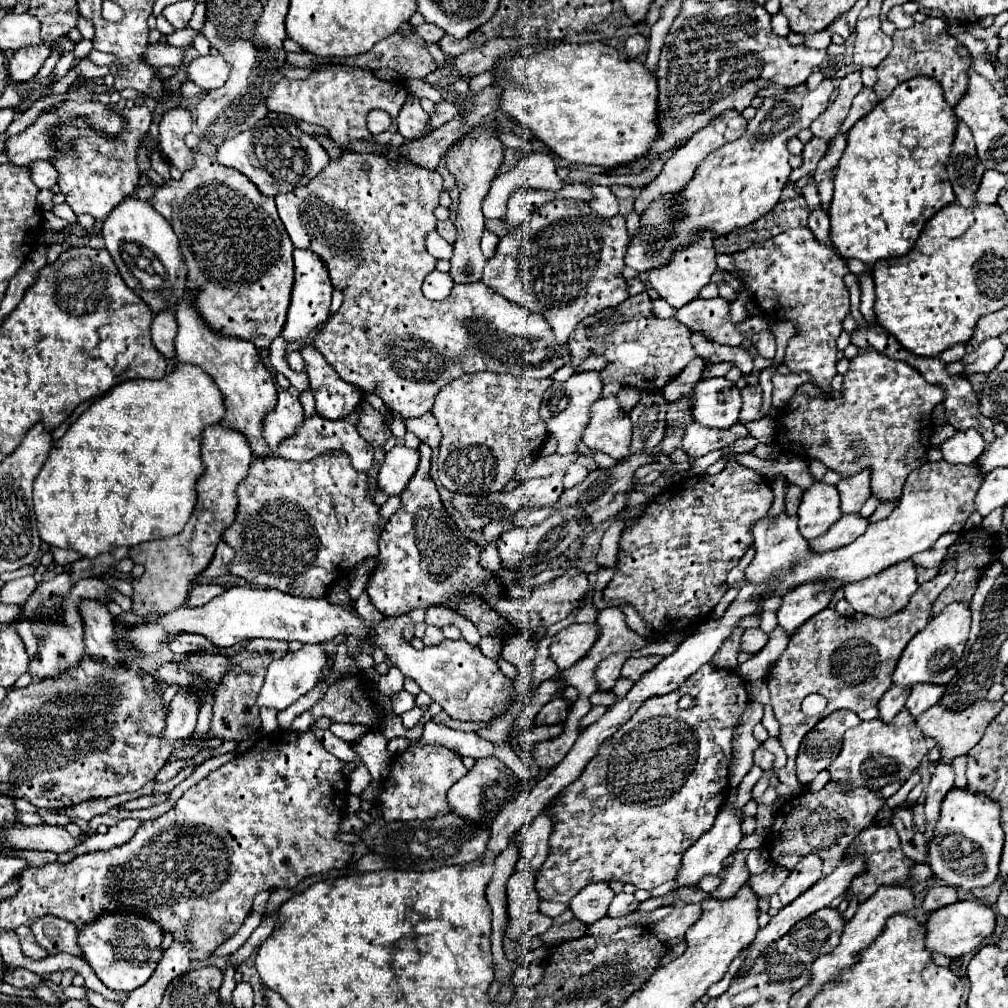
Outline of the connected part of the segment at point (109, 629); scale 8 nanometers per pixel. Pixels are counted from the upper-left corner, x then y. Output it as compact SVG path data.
M95 599L79 603L79 615L85 625L85 649L91 651L93 659L101 659L105 663L121 663L119 661L119 651L113 647L113 639L117 637L113 615L109 613L107 605L97 603Z

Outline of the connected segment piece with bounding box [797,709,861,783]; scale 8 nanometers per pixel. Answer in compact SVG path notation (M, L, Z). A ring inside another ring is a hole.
M835 711L821 719L809 735L805 735L797 755L797 779L809 783L819 771L827 769L837 759L843 743L843 733L849 727L857 727L861 719L853 711Z

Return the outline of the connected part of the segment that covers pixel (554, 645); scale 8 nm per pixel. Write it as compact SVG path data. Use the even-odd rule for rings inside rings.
M573 623L567 629L559 631L551 641L551 657L559 665L559 669L567 669L575 665L585 653L595 645L601 635L601 627L597 623Z

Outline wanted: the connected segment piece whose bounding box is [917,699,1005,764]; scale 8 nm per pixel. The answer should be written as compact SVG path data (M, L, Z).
M979 699L977 703L969 705L963 711L953 711L953 709L947 709L945 705L935 705L935 707L931 707L929 711L925 711L917 717L917 725L921 727L923 734L927 737L933 737L937 744L941 746L941 757L938 764L952 763L953 759L959 755L967 754L971 747L979 743L987 725L999 715L1003 705L1005 705L1003 701L993 701L991 703L987 699Z

